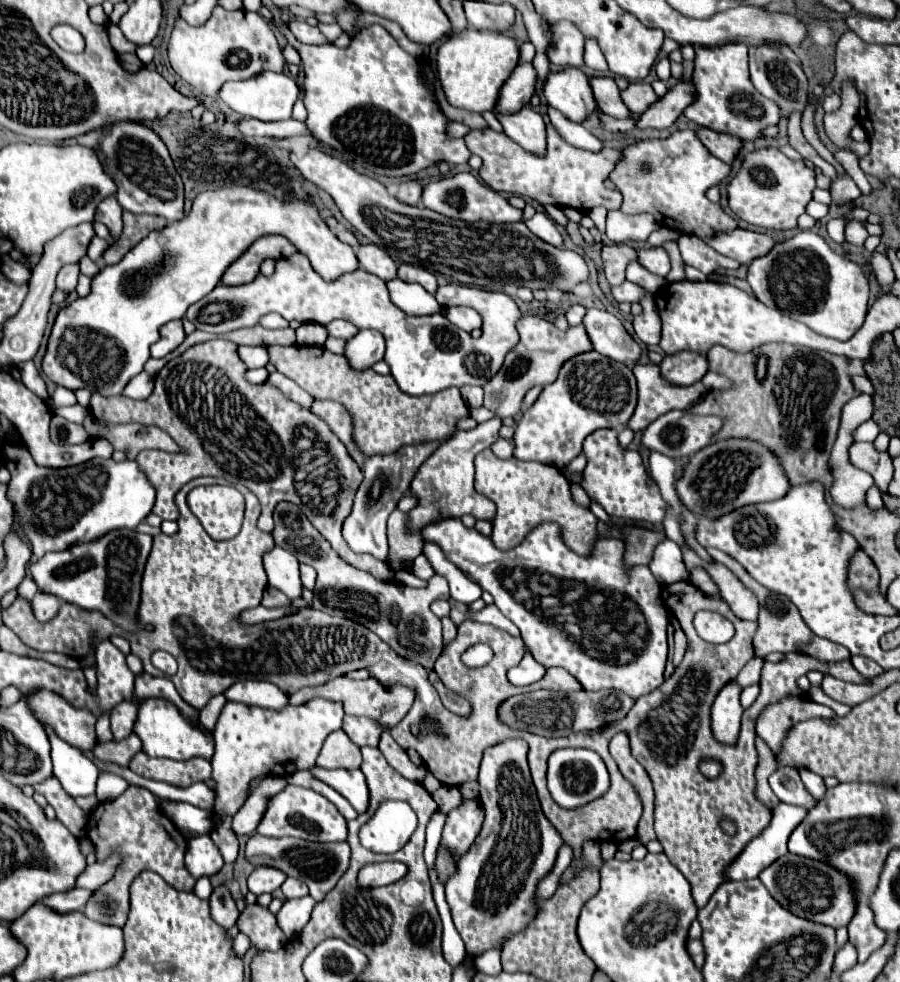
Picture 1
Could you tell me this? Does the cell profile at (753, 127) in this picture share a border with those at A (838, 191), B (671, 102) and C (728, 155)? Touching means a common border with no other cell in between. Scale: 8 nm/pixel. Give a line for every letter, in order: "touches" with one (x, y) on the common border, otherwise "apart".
A: apart
B: touches (694, 98)
C: touches (723, 133)

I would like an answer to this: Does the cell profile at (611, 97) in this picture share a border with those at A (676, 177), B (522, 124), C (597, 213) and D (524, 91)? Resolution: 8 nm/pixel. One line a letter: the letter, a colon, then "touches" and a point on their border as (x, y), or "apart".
A: apart
B: apart
C: apart
D: apart

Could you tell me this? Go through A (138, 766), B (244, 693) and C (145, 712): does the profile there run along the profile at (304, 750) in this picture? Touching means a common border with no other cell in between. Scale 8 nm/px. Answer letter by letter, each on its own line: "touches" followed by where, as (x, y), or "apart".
A: touches (211, 769)
B: touches (258, 705)
C: touches (213, 748)

